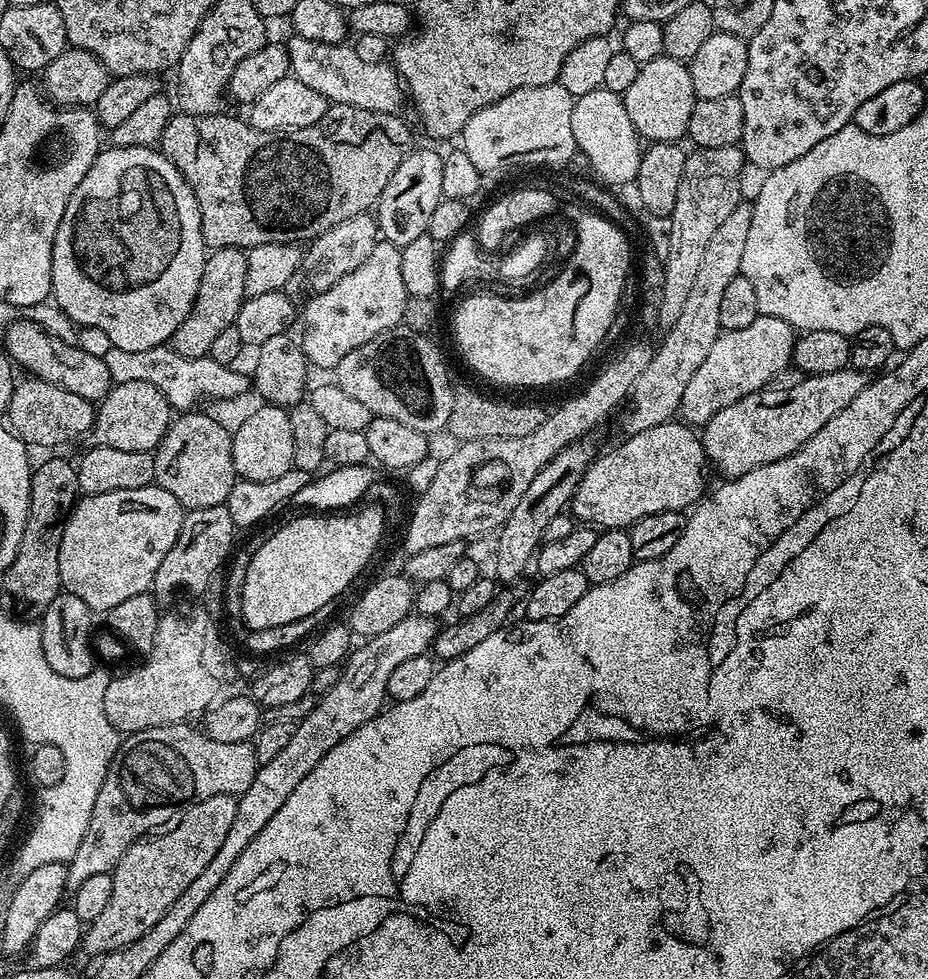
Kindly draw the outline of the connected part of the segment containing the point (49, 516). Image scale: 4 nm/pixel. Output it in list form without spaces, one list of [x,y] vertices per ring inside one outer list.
[[[56,456],[35,465],[30,482],[30,510],[26,518],[26,530],[14,562],[2,573],[4,588],[16,604],[21,604],[32,618],[43,617],[44,611],[59,596],[58,550],[62,542],[64,522],[81,495],[75,463]]]

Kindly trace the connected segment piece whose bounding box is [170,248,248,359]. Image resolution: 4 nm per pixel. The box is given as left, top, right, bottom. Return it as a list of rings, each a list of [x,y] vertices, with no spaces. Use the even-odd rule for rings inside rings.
[[[217,248],[207,253],[202,270],[202,282],[194,298],[190,314],[174,330],[170,345],[178,354],[186,358],[202,358],[208,355],[210,346],[221,336],[222,330],[233,327],[238,318],[238,310],[246,299],[246,268],[248,252],[243,248]]]

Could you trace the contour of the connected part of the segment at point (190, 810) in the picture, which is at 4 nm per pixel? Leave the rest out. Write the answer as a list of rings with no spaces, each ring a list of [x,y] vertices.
[[[214,794],[214,798],[197,800],[195,804],[187,805],[179,819],[167,830],[159,834],[141,836],[134,841],[126,850],[126,854],[122,854],[118,866],[111,871],[114,891],[110,903],[107,904],[106,910],[102,910],[102,914],[98,914],[94,923],[85,927],[83,955],[102,957],[107,952],[113,952],[134,942],[134,938],[142,938],[142,934],[146,934],[150,926],[157,924],[168,913],[170,905],[182,894],[182,890],[186,890],[186,886],[190,886],[190,882],[194,882],[194,878],[198,878],[198,874],[202,874],[204,867],[214,859],[214,854],[218,854],[223,840],[226,839],[226,833],[234,823],[234,814],[238,814],[236,802],[237,797],[226,794]]]

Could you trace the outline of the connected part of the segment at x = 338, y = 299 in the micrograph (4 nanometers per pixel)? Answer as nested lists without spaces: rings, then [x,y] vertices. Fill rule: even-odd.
[[[378,242],[374,246],[370,258],[366,258],[366,262],[362,262],[362,266],[358,266],[358,270],[350,270],[350,274],[346,274],[346,278],[338,278],[338,282],[334,282],[334,286],[330,286],[330,290],[313,296],[303,305],[302,347],[304,353],[308,355],[309,365],[316,367],[317,364],[320,368],[335,369],[336,364],[342,362],[342,358],[346,358],[346,354],[350,354],[350,350],[358,350],[358,346],[366,346],[366,342],[370,342],[370,338],[378,338],[378,334],[382,334],[386,330],[401,327],[404,324],[404,311],[408,297],[406,286],[402,283],[400,249],[395,244]]]

